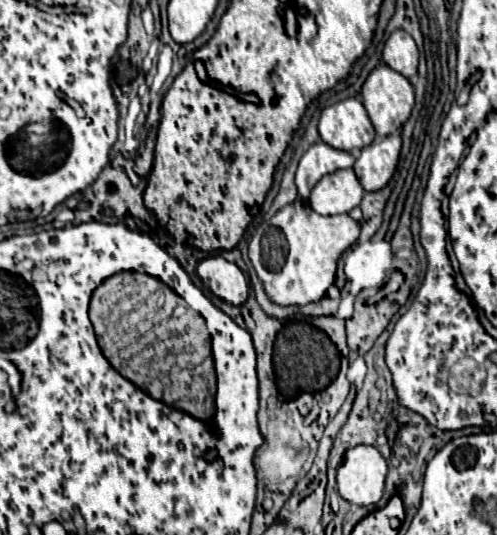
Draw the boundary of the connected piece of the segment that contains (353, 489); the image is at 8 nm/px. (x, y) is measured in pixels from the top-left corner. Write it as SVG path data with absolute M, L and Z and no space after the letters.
M359 444L349 448L337 470L337 486L341 496L359 506L379 502L385 488L387 462L375 446Z

